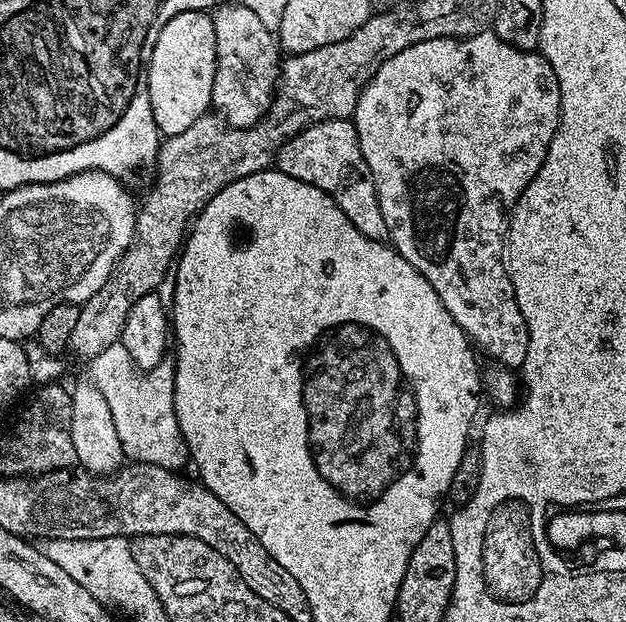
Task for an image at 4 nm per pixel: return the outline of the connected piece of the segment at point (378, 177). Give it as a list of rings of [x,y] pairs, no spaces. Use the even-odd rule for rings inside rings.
[[[491,29],[481,30],[479,34],[471,34],[468,38],[422,40],[422,44],[410,44],[410,48],[402,48],[398,56],[390,56],[390,60],[381,64],[378,72],[364,85],[358,96],[354,121],[362,156],[370,168],[370,176],[374,176],[378,208],[382,208],[382,216],[388,229],[387,241],[392,249],[398,251],[422,276],[426,276],[426,280],[430,280],[430,288],[438,292],[438,300],[442,300],[446,312],[454,316],[464,333],[481,351],[484,349],[493,358],[493,363],[505,368],[523,367],[526,348],[530,348],[530,336],[508,275],[506,235],[512,208],[530,184],[530,180],[534,180],[538,168],[542,168],[542,160],[546,160],[550,140],[554,140],[554,132],[560,123],[560,89],[558,76],[554,76],[554,68],[550,68],[543,54],[536,50],[514,48]]]

